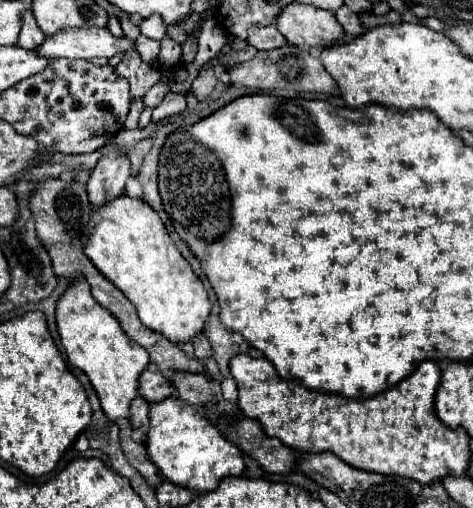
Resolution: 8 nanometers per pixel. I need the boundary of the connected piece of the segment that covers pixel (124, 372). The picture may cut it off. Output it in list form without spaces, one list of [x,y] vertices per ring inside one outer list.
[[[71,282],[71,286],[57,300],[55,320],[69,364],[89,378],[99,396],[103,412],[113,422],[117,422],[117,418],[127,418],[129,402],[137,396],[137,378],[149,364],[147,350],[133,344],[127,334],[123,334],[119,322],[115,322],[115,316],[109,310],[103,310],[103,306],[91,298],[87,282]]]

